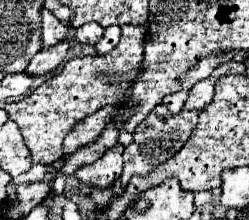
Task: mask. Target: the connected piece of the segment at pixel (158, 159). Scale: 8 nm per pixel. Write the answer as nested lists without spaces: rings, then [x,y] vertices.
[[[164,105],[154,107],[154,111],[136,127],[134,131],[134,143],[124,149],[124,171],[122,171],[122,189],[130,183],[132,177],[146,177],[150,175],[158,165],[162,165],[166,159],[176,155],[180,147],[188,141],[190,131],[198,123],[198,111],[180,111],[178,115],[170,115]]]

